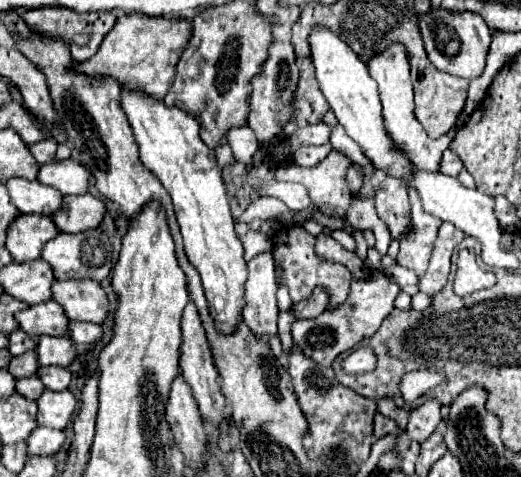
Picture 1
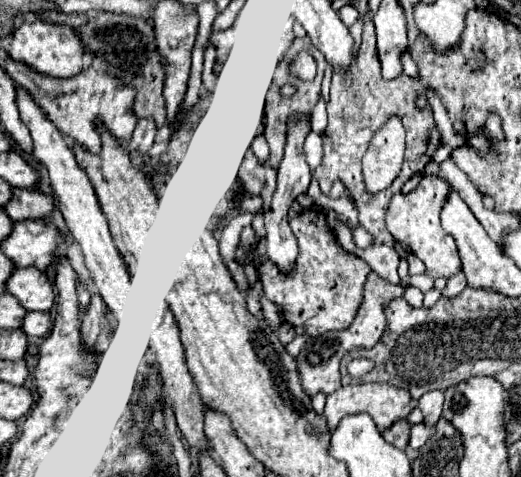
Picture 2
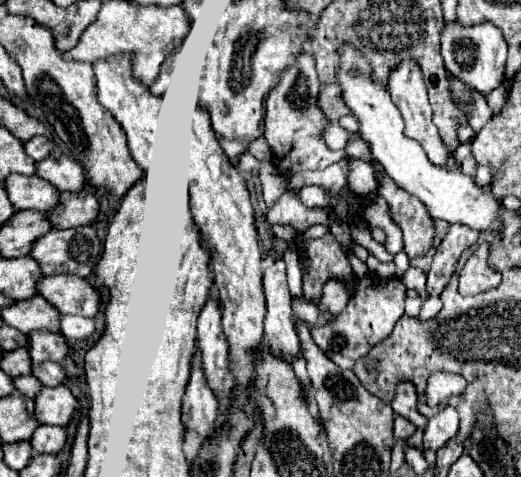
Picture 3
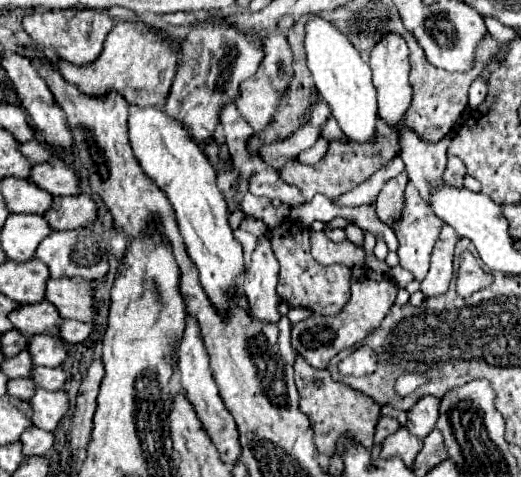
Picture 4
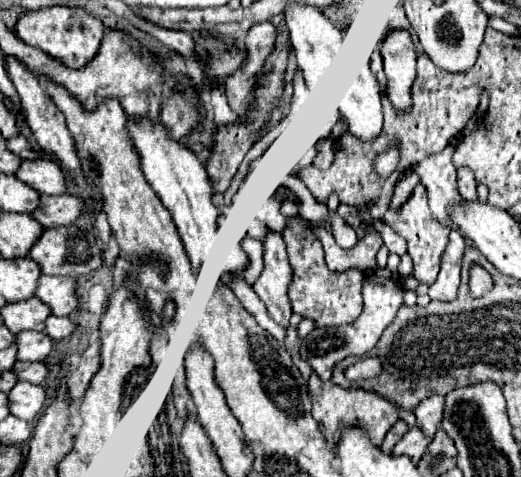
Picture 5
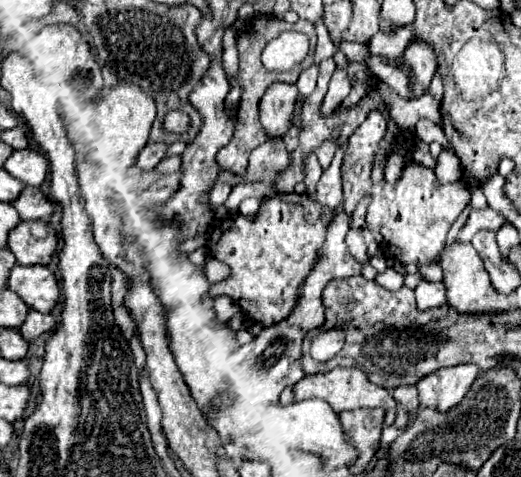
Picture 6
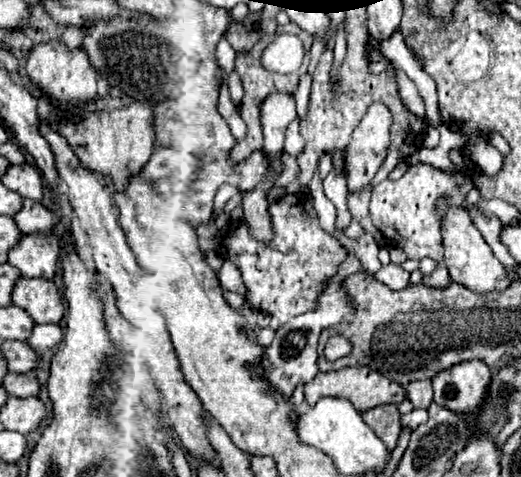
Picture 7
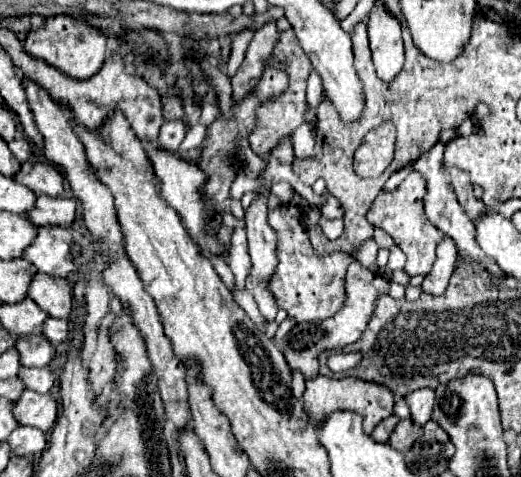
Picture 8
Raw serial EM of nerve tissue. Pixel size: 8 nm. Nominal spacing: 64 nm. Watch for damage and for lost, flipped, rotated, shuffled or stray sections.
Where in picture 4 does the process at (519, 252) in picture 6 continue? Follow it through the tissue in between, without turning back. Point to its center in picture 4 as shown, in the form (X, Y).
(474, 216)

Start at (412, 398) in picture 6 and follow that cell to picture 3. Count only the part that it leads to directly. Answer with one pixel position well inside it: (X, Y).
(440, 428)

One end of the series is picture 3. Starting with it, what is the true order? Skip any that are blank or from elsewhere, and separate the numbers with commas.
3, 1, 4, 5, 8, 2, 7, 6

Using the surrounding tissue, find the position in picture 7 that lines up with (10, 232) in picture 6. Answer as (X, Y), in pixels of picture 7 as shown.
(5, 246)

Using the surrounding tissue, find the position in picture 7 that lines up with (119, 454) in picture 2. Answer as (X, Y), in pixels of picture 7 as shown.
(103, 452)

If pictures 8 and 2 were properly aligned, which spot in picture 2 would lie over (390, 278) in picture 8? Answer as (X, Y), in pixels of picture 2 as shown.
(410, 286)

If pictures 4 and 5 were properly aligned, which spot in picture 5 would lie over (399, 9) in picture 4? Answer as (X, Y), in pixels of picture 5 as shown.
(409, 15)

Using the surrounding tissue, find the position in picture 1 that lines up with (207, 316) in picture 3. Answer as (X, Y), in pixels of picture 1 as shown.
(190, 311)

